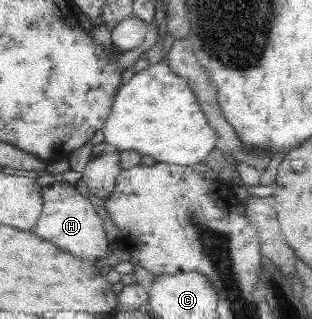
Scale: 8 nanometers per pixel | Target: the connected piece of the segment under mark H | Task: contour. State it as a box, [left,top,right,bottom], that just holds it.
[34,180,111,259]

